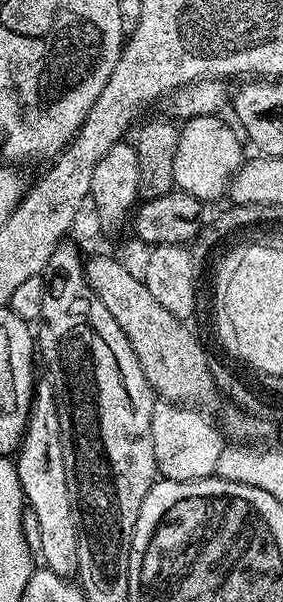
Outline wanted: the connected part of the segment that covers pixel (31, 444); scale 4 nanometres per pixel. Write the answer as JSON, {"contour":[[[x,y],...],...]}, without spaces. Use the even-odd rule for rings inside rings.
{"contour":[[[49,381],[37,383],[34,401],[30,403],[26,432],[22,435],[22,445],[16,451],[16,465],[26,505],[30,512],[36,514],[37,526],[40,527],[41,543],[37,557],[41,565],[56,572],[56,576],[73,579],[80,564],[80,540],[68,496],[68,480],[64,476],[60,422]]]}

